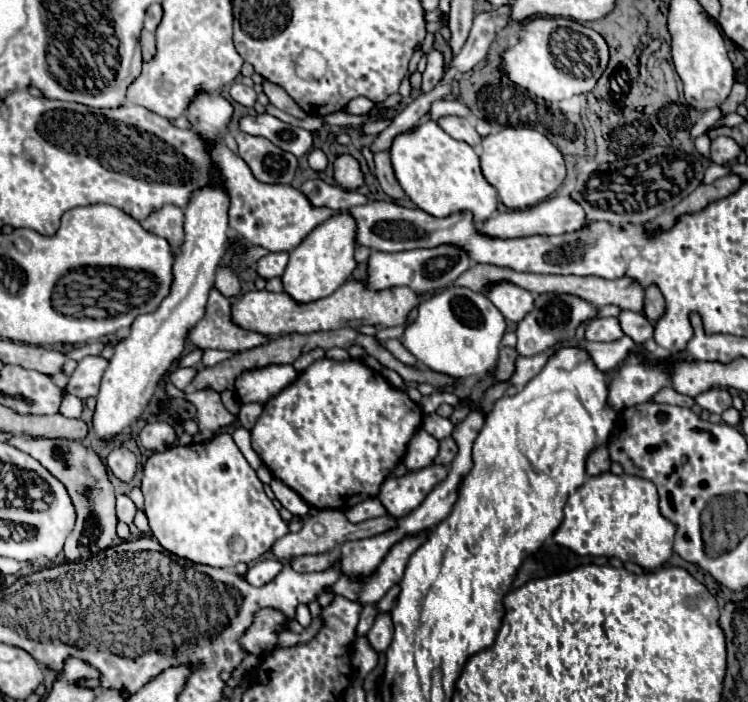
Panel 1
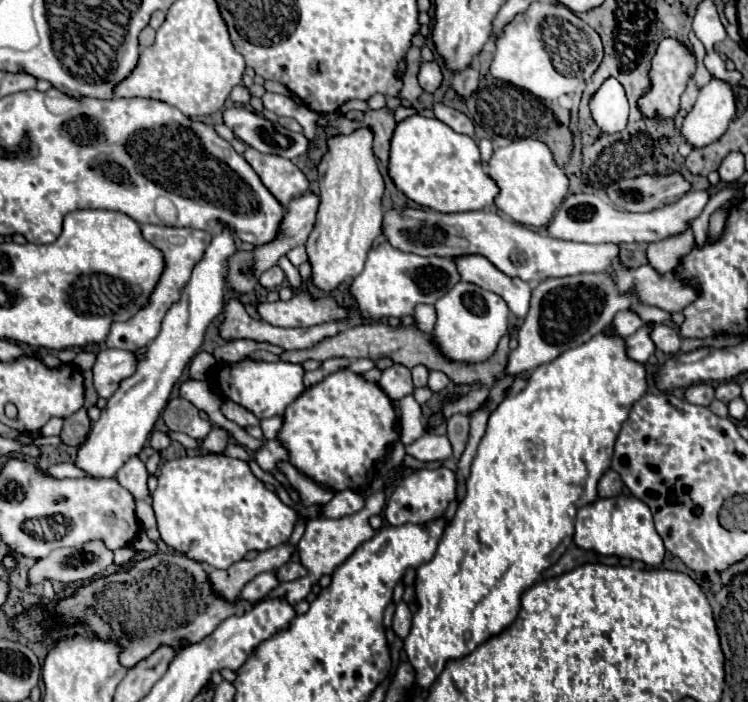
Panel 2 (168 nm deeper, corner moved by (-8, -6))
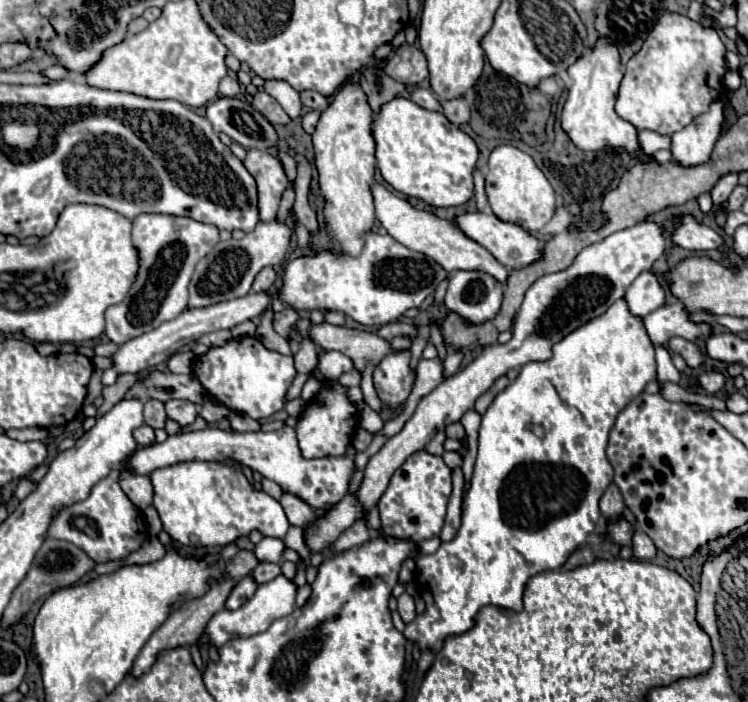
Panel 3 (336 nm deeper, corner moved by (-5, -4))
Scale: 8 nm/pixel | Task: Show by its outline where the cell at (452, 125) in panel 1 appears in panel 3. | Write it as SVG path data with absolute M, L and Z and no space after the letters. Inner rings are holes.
M414 88L412 92L410 92L410 100L414 100L418 106L422 106L422 108L426 108L426 110L438 110L440 112L440 102L438 102L438 98L430 92L430 90L426 90L426 88Z

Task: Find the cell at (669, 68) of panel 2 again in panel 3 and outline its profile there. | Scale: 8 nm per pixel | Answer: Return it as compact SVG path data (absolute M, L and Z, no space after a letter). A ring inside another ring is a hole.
M676 12L662 14L648 32L642 48L626 64L626 72L616 96L616 106L614 106L616 114L622 120L630 122L636 130L654 130L658 134L672 136L674 132L688 126L700 114L706 114L710 104L716 98L720 98L724 90L722 78L728 70L724 54L726 54L726 46L722 44L716 28L702 26L700 22L694 22L684 14L676 14Z

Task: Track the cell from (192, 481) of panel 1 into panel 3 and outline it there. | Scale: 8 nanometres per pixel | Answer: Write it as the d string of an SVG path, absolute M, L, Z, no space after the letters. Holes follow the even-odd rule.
M180 462L154 470L150 480L154 486L154 508L162 518L164 530L186 548L224 546L252 530L284 538L290 526L280 502L262 490L254 490L246 476L228 464Z

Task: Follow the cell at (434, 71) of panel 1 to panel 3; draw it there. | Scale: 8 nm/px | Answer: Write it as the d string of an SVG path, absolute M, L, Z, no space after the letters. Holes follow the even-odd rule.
M402 44L388 60L386 70L392 78L406 86L418 86L428 78L428 64L416 44Z

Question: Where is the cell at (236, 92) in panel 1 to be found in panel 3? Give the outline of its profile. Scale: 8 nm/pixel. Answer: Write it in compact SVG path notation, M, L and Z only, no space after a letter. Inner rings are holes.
M224 76L224 78L220 80L220 94L222 94L222 96L230 96L230 98L234 98L238 92L240 92L240 84L238 84L236 78Z

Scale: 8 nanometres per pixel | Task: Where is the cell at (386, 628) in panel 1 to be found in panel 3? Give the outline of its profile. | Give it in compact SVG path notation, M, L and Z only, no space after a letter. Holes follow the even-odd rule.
M404 592L404 594L398 598L398 612L400 612L400 616L402 616L402 620L404 620L406 624L414 620L414 616L416 616L414 598L412 598L408 592Z

